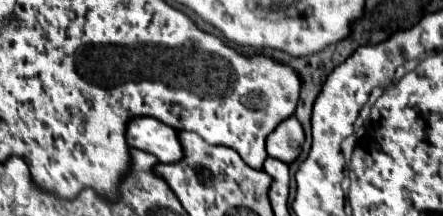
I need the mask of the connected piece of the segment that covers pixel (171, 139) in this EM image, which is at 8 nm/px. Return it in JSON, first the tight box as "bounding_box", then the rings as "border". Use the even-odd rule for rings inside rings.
{"bounding_box":[127,117,183,163],"border":[[[137,117],[131,121],[131,129],[127,129],[127,141],[131,141],[131,147],[135,149],[155,155],[161,163],[177,163],[183,159],[183,147],[177,129],[151,117]]]}

